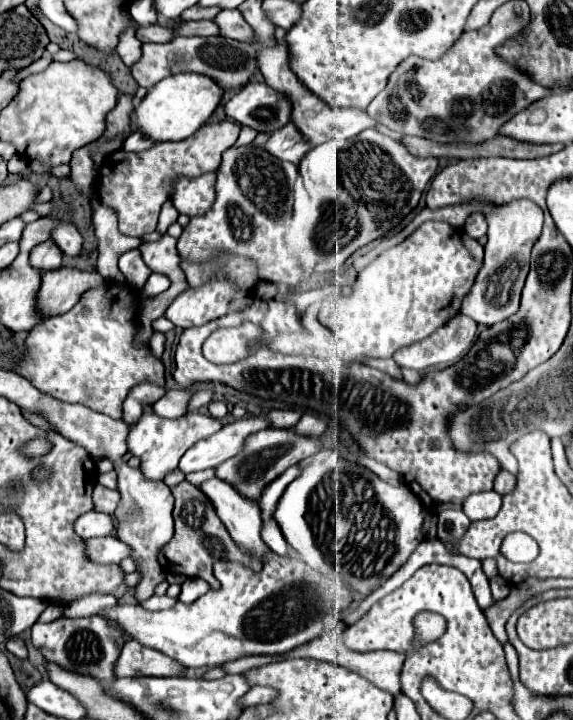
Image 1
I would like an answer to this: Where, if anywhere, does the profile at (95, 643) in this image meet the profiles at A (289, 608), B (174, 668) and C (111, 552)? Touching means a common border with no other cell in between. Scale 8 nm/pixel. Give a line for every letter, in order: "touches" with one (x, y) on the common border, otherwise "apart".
A: touches (113, 625)
B: touches (117, 658)
C: apart

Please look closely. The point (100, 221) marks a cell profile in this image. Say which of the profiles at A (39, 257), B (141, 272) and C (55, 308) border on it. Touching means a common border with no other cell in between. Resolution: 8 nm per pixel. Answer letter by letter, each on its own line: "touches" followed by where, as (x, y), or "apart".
A: apart
B: touches (117, 263)
C: touches (99, 274)

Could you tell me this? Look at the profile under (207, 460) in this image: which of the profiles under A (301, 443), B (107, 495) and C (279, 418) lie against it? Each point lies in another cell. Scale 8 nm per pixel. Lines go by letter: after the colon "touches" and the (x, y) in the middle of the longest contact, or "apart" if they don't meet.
A: touches (242, 446)
B: apart
C: touches (267, 420)

